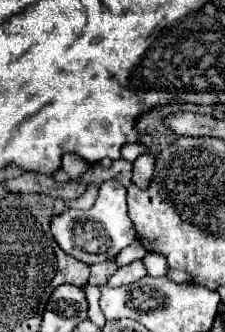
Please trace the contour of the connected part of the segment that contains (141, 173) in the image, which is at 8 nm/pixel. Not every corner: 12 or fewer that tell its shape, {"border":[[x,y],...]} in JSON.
{"border":[[143,154],[133,162],[135,186],[149,188],[155,158]]}

